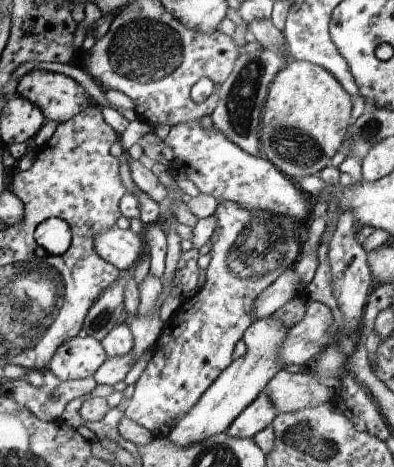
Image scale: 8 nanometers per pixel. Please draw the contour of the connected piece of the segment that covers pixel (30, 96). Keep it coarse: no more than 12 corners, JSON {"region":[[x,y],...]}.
{"region":[[36,68],[16,94],[61,124],[94,103],[78,81]]}

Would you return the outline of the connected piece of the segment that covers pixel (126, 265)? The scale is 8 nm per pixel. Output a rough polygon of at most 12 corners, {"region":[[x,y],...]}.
{"region":[[115,227],[94,236],[100,258],[123,273],[146,252],[138,233]]}

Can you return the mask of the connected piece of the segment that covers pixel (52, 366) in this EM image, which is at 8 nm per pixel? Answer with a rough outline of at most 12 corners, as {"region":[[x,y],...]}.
{"region":[[78,334],[46,369],[62,382],[92,377],[107,357],[101,341]]}

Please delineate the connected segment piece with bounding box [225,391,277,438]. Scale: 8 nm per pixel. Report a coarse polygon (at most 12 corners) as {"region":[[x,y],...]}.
{"region":[[263,391],[225,430],[253,438],[273,424],[277,412]]}

